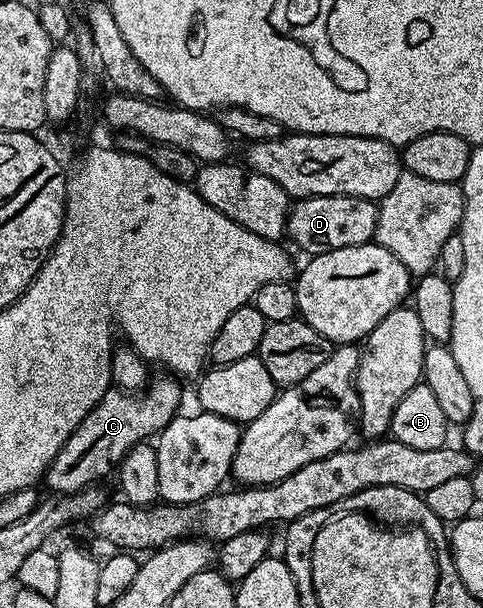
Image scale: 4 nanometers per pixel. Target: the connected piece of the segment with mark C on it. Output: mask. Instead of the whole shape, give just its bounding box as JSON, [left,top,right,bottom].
[44,376,182,494]

